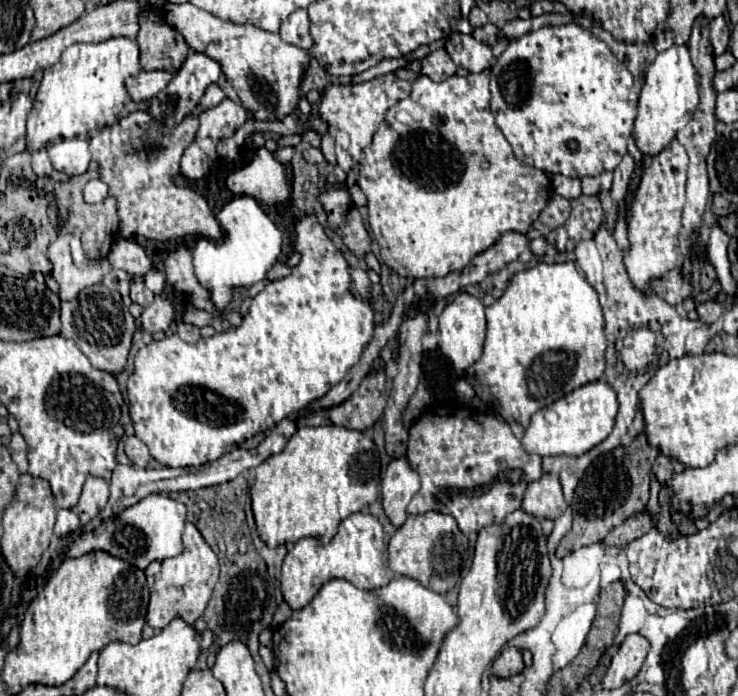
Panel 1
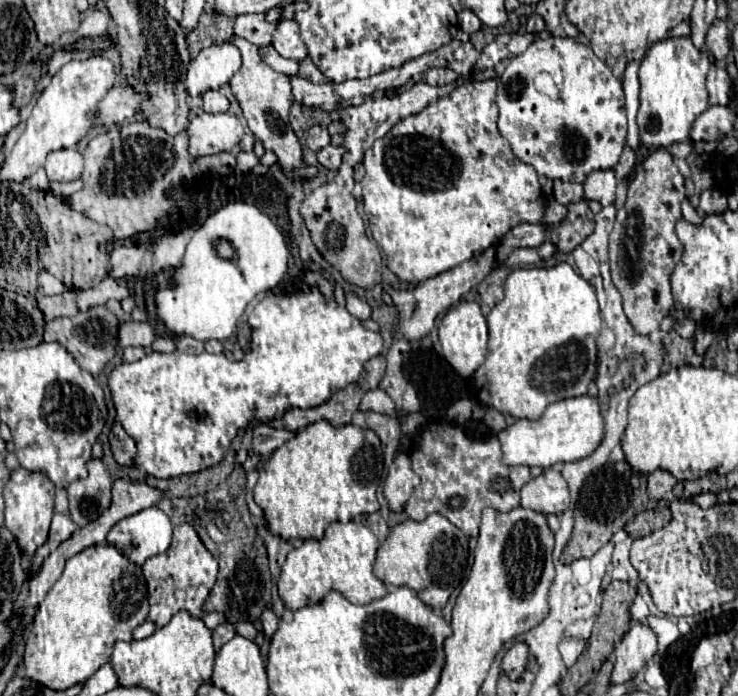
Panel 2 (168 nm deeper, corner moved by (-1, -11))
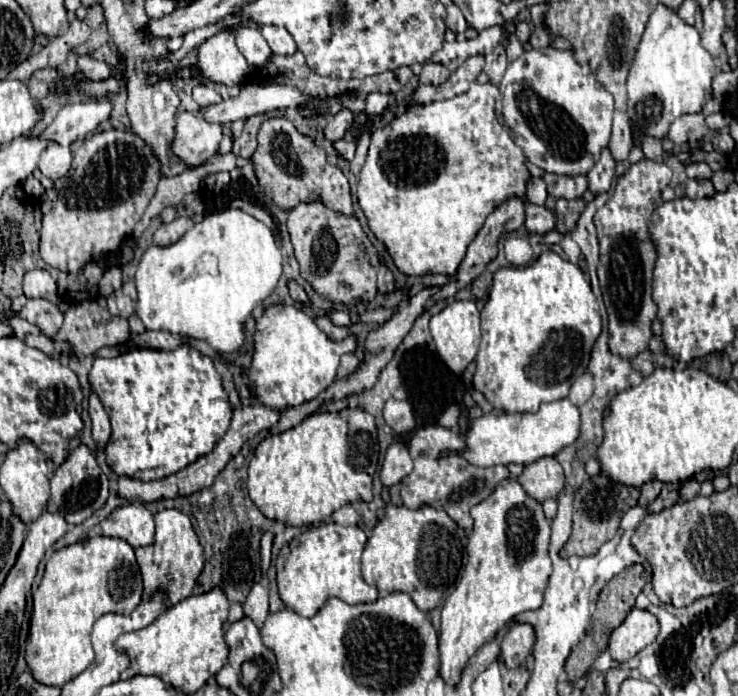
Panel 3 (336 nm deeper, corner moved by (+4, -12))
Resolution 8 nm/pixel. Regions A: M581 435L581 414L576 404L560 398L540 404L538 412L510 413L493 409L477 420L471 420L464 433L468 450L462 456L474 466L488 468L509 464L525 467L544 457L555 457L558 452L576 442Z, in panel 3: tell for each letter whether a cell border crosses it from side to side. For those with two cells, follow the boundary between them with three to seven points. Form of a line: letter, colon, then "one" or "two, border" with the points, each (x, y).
A: one

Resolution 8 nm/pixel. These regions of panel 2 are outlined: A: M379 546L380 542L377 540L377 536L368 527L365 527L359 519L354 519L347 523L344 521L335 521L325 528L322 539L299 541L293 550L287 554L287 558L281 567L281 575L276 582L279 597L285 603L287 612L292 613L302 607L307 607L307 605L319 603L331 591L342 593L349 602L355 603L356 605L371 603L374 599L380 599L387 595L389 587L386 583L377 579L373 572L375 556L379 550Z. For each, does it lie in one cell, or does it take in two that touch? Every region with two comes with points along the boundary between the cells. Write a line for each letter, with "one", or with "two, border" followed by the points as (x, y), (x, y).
A: one

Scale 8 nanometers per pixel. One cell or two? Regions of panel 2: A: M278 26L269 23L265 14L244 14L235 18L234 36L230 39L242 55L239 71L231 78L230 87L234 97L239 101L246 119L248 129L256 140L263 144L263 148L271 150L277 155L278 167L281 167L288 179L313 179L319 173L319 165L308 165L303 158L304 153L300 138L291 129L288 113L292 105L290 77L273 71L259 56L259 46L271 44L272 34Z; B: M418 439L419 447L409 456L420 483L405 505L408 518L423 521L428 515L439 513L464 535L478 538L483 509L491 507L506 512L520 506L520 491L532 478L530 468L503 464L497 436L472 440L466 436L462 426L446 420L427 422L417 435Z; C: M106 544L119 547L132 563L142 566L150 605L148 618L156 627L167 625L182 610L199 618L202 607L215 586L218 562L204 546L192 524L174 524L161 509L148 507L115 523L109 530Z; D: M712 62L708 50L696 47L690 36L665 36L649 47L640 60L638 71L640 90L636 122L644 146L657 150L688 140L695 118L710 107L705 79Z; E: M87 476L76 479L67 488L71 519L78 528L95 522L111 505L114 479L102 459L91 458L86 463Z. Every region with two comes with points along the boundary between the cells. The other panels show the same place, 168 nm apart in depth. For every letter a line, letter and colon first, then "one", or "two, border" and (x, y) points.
A: two, border (234, 36), (246, 38), (258, 46)
B: one
C: two, border (174, 524), (170, 545), (161, 553), (153, 554), (141, 565)
D: one
E: one

